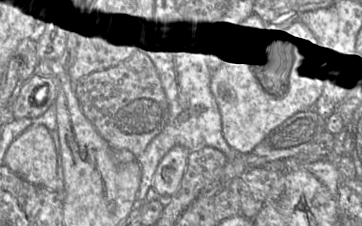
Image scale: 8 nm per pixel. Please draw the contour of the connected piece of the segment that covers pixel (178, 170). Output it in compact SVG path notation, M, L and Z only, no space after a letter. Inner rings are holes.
M174 146L162 158L152 179L152 189L161 197L173 196L186 171L189 151L185 147Z

